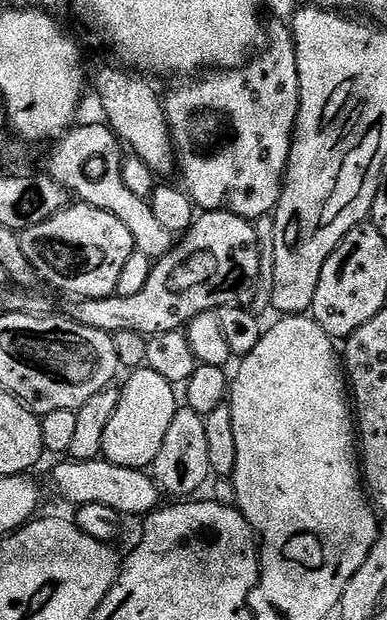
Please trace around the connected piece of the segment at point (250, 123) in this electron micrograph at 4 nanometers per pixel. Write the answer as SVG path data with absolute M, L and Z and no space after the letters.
M274 23L271 27L269 24L265 43L244 66L214 69L199 74L183 82L186 83L183 87L176 88L164 99L166 119L170 123L170 133L174 136L176 165L179 174L182 173L184 177L182 185L186 193L201 210L226 211L234 215L210 213L207 217L197 216L193 226L169 253L155 262L140 293L133 297L120 297L115 293L108 299L78 299L75 307L68 311L69 318L88 329L111 333L132 329L132 333L149 337L183 330L190 320L205 311L217 312L220 307L253 304L256 283L262 271L262 245L250 221L271 214L278 205L300 101L300 81L291 28L282 23Z

